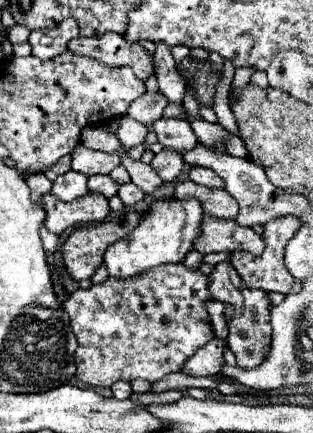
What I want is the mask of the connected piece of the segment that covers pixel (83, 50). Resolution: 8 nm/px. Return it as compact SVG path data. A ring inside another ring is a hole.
M108 32L102 38L74 38L68 42L68 50L100 60L108 66L130 66L140 80L148 80L148 76L154 76L150 52L114 32Z

